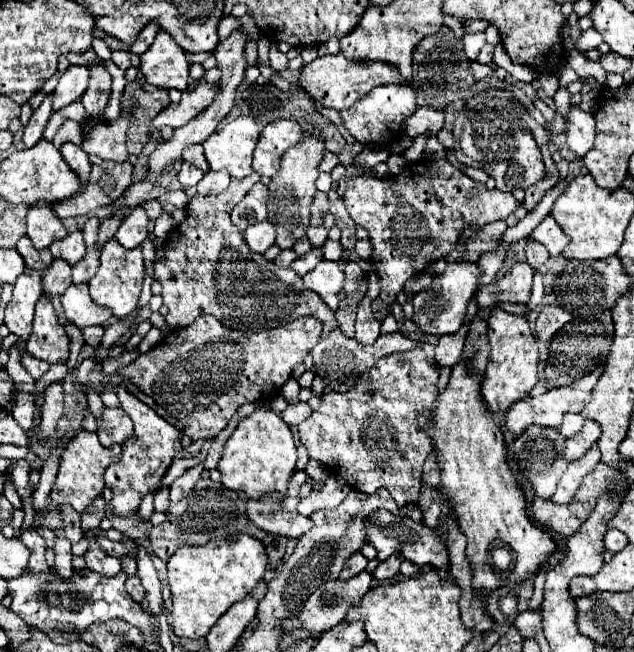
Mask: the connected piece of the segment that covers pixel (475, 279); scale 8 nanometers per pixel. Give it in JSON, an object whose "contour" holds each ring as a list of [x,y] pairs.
{"contour":[[[451,261],[447,263],[447,269],[441,275],[433,275],[433,283],[429,289],[419,291],[411,297],[411,303],[415,307],[413,323],[423,331],[431,335],[445,335],[445,333],[457,333],[465,321],[467,303],[473,299],[473,295],[479,289],[481,281],[481,267],[479,263],[469,261]]]}

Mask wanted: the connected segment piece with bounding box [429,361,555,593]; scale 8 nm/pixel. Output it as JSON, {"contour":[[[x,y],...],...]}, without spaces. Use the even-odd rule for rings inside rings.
{"contour":[[[457,361],[451,371],[447,389],[437,397],[431,413],[433,445],[441,465],[443,493],[453,505],[459,527],[467,537],[467,557],[473,567],[473,589],[489,593],[507,583],[521,583],[535,573],[547,555],[555,549],[553,539],[537,529],[525,509],[525,497],[505,461],[505,441],[499,425],[493,421],[493,413],[485,409],[479,399],[479,379],[467,375],[463,361]],[[497,541],[509,545],[517,557],[511,573],[497,575],[489,569],[489,547]]]}

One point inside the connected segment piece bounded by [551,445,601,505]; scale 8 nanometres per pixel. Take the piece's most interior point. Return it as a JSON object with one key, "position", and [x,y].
{"position":[568,484]}

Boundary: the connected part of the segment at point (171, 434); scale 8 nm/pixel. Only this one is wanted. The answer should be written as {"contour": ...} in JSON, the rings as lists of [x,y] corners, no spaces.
{"contour":[[[117,389],[117,397],[121,401],[123,411],[133,421],[133,437],[129,437],[123,443],[123,455],[121,455],[119,463],[111,465],[105,471],[105,483],[115,493],[111,499],[113,511],[117,515],[129,515],[131,511],[135,511],[139,507],[139,501],[147,491],[153,491],[159,487],[161,477],[165,475],[167,467],[173,461],[175,441],[179,437],[179,431],[171,423],[167,423],[163,417],[159,417],[149,405],[145,405],[135,395],[131,395],[127,389]]]}

